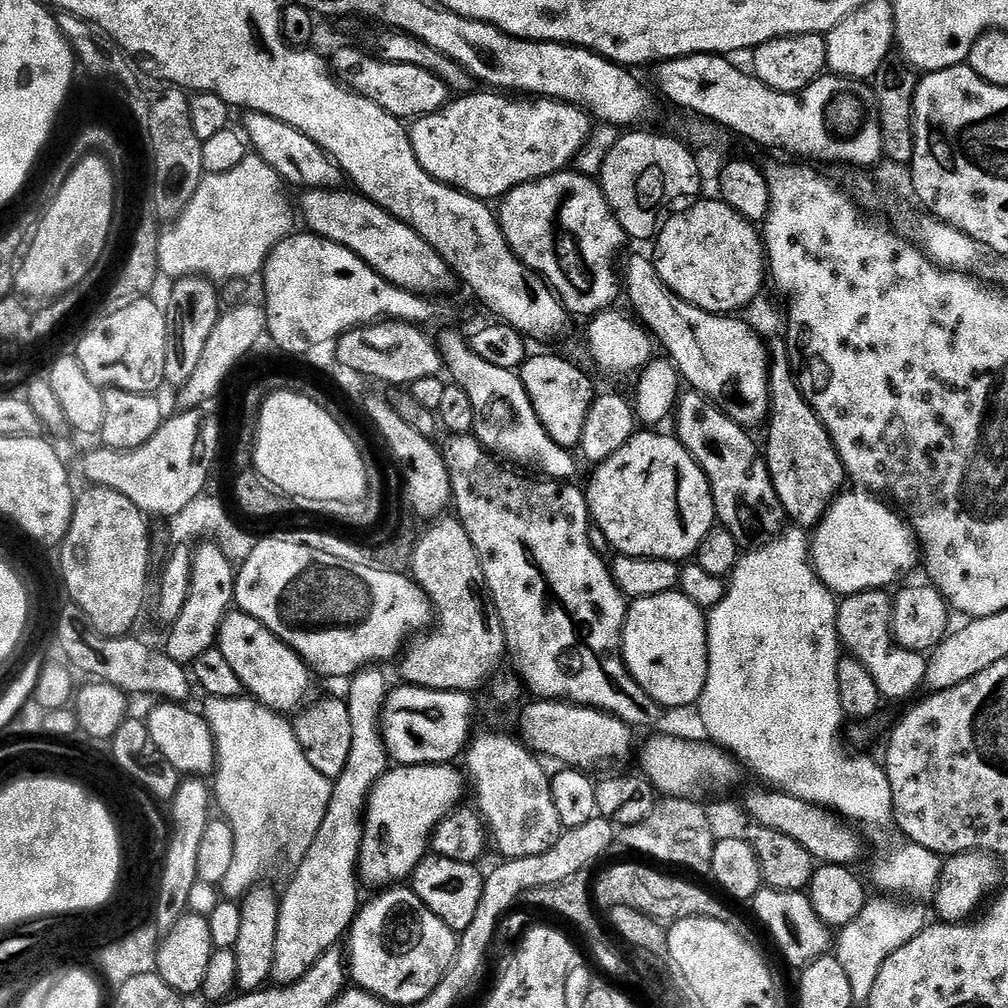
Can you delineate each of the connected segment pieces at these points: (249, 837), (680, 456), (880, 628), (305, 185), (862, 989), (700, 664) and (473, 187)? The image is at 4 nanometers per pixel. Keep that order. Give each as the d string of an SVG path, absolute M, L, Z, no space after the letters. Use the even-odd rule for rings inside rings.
M244 694L234 698L214 696L205 701L202 715L212 731L212 741L216 743L214 804L217 809L220 807L219 815L234 830L234 863L226 873L222 892L229 901L240 902L255 889L252 887L263 876L270 875L275 868L283 864L297 866L302 862L318 834L318 826L322 826L326 818L333 781L310 766L310 758L306 758L298 742L295 727L289 721L287 724L281 713Z
M640 430L608 459L597 463L592 481L586 484L588 515L591 523L608 539L621 556L652 556L655 560L687 561L695 557L702 538L717 523L716 503L710 482L700 464L688 453L675 435L663 436L660 430Z
M884 590L859 592L845 596L839 601L836 610L836 629L841 645L850 651L851 659L862 662L870 670L870 678L878 682L878 690L885 701L911 701L920 687L925 687L928 675L928 661L921 653L901 648L892 635L893 597Z
M245 111L243 116L244 130L242 129L242 132L251 151L260 156L262 162L268 163L281 180L289 185L297 184L300 190L335 189L339 185L336 183L342 180L340 167L315 142L306 138L306 134L294 130L294 126L290 126L278 118L270 118L261 112Z
M892 898L880 899L884 900L869 899L862 914L858 914L858 918L854 918L854 922L850 922L845 928L839 929L834 940L834 955L842 970L846 970L852 1002L856 1006L867 1005L870 990L874 990L874 982L878 982L882 966L886 966L886 958L890 958L894 950L902 950L902 946L918 938L918 934L930 920L930 917L920 909L923 907L909 906Z
M679 590L631 601L628 604L628 614L624 618L622 655L624 657L624 664L628 668L628 673L635 678L638 686L642 686L642 690L646 690L646 694L652 700L656 696L692 696L699 701L702 690L706 686L706 674L708 673L708 622L705 609L699 608L694 602L690 602L690 598L686 598L684 593Z
M496 90L480 91L484 92L453 99L448 107L410 124L411 135L416 137L412 142L414 154L420 158L426 174L479 200L499 201L518 186L565 171L594 135L593 117L575 104L555 98L513 98ZM428 124L432 128L444 128L444 140L419 140Z

